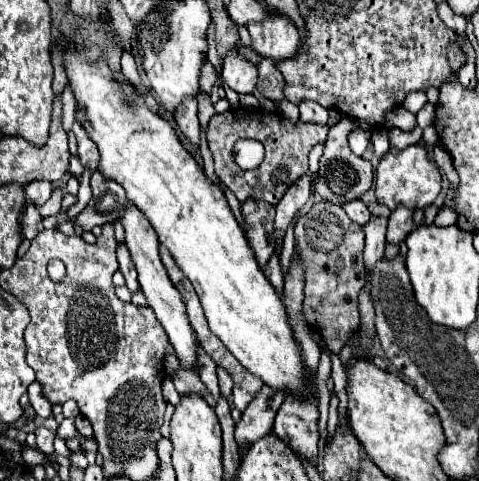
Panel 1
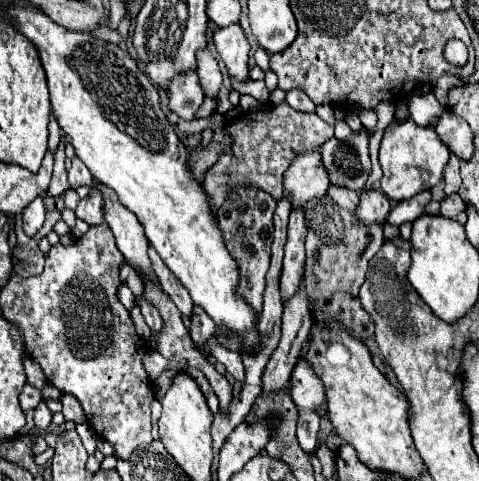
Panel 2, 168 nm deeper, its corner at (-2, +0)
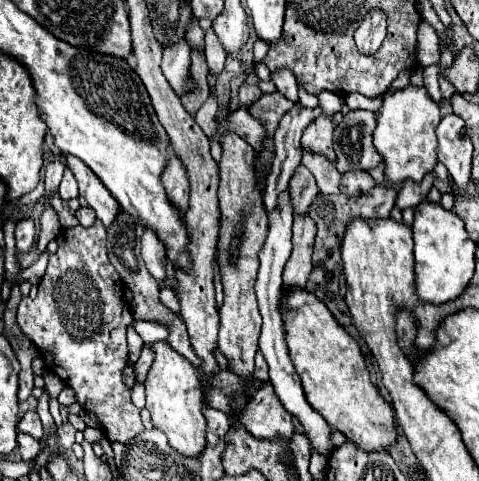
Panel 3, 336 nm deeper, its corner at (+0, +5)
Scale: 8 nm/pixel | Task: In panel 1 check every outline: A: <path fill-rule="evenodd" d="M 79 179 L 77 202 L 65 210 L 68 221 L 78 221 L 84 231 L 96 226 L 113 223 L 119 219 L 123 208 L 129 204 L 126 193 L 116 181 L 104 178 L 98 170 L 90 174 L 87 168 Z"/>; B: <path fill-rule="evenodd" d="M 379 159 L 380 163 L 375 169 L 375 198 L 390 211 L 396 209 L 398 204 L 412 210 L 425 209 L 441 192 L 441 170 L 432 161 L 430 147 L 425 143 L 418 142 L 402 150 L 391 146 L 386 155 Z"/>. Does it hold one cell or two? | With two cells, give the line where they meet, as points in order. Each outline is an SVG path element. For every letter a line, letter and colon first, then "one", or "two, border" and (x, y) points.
A: two, border (91, 174), (89, 179), (91, 190), (89, 200), (74, 217), (75, 219)
B: one

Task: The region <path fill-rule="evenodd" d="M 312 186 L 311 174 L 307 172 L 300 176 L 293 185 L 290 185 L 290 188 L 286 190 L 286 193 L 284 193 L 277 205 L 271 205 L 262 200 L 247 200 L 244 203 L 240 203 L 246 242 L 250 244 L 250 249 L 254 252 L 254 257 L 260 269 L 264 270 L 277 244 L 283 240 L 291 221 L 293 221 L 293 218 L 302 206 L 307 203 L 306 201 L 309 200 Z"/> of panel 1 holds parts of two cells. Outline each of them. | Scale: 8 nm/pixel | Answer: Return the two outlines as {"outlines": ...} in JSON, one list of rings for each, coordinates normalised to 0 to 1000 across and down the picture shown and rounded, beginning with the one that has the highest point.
{"outlines":[[[[645,358],[635,360],[635,364],[624,368],[622,376],[605,385],[589,414],[574,426],[572,493],[580,505],[591,499],[597,476],[612,459],[616,447],[620,447],[620,441],[645,416],[651,387],[649,362]]],[[[547,416],[501,422],[514,503],[530,524],[539,555],[551,561],[580,507],[572,493],[574,426]]]]}

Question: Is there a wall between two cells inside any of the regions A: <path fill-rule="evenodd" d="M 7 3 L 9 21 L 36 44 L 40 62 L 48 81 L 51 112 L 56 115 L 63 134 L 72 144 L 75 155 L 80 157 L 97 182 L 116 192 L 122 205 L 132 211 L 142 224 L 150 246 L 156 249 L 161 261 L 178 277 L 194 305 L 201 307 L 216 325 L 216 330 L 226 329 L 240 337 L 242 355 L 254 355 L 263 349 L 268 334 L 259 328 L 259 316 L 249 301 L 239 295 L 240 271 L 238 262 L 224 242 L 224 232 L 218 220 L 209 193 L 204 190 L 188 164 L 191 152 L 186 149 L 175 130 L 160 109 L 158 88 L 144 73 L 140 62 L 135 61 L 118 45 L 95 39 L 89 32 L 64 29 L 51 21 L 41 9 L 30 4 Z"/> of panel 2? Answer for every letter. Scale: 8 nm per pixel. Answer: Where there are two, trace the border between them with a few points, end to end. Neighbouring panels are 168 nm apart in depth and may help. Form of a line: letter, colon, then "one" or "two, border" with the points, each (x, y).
A: one

